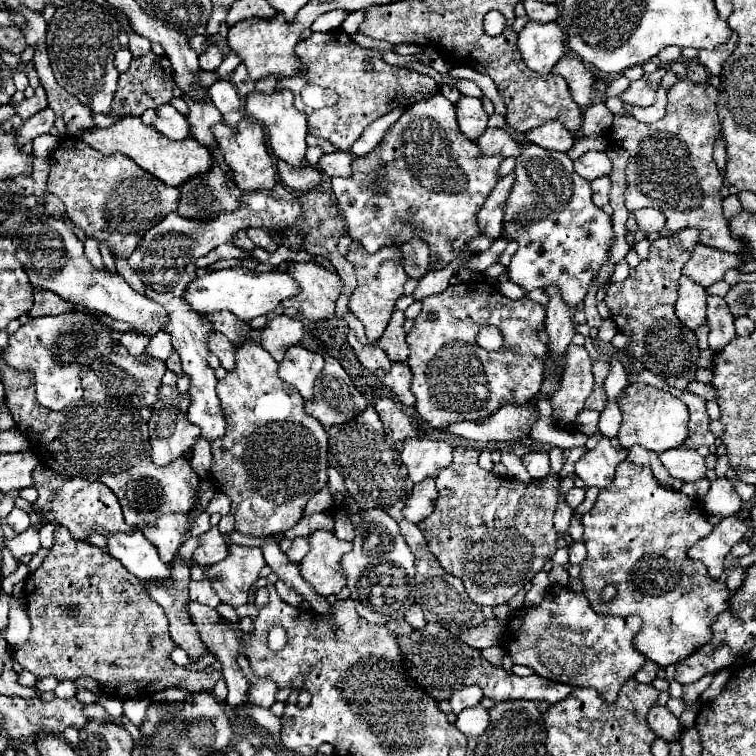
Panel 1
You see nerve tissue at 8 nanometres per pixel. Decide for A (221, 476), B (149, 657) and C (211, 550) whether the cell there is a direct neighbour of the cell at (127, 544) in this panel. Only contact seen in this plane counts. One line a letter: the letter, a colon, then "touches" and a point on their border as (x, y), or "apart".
A: apart
B: touches (125, 567)
C: apart

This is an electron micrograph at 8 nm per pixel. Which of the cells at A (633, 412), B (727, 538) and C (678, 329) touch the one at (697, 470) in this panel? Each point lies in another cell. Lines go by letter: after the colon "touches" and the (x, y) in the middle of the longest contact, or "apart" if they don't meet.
A: touches (670, 448)
B: apart
C: apart

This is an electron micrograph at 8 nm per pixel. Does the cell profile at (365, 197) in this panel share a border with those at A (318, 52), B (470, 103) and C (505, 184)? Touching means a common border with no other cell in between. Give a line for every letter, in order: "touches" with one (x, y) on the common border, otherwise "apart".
A: touches (422, 100)
B: touches (459, 128)
C: touches (482, 207)

